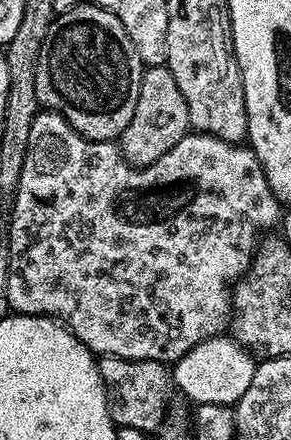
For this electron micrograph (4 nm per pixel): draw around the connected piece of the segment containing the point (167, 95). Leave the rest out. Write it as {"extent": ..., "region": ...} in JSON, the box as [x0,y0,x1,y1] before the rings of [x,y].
{"extent":[119,65,190,168],"region":[[[168,65],[145,66],[141,71],[135,116],[131,116],[131,124],[127,124],[119,139],[119,149],[125,161],[138,168],[150,166],[159,160],[159,156],[175,148],[190,130],[187,100],[183,100],[183,92],[179,92],[179,84],[175,84],[175,76],[171,76]]]}

